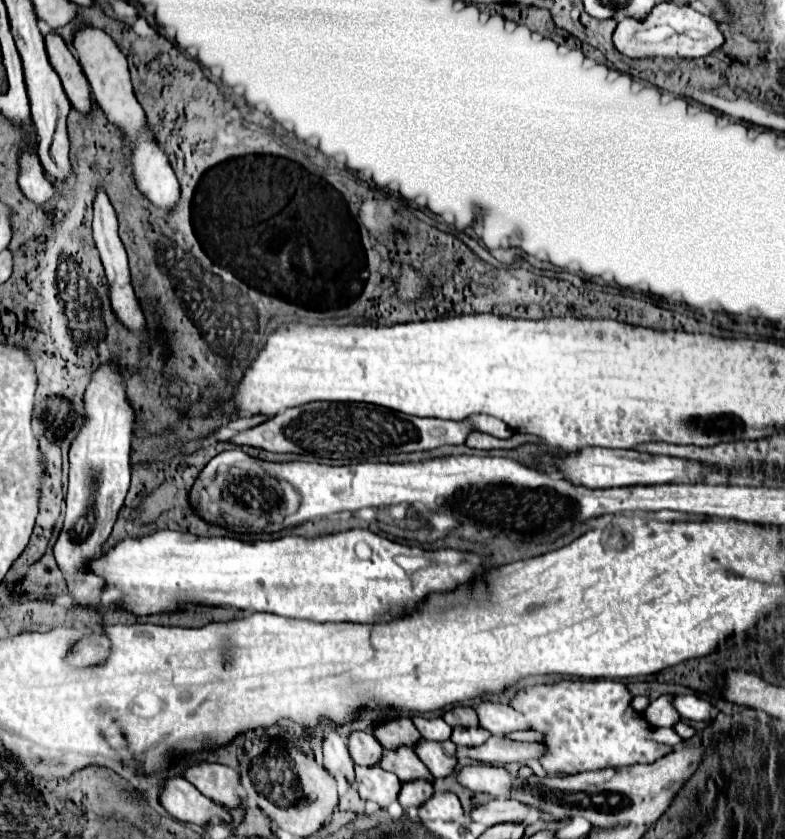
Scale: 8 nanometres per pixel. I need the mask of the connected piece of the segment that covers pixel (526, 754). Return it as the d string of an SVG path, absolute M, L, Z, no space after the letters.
M491 736L481 748L469 748L467 754L473 760L483 764L511 764L511 762L525 762L525 760L539 760L545 754L543 744L529 744L529 742L513 742L505 738Z

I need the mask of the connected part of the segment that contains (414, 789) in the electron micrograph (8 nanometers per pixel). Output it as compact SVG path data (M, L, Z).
M417 780L417 784L403 784L399 802L403 808L421 808L431 796L433 796L433 786L425 780Z

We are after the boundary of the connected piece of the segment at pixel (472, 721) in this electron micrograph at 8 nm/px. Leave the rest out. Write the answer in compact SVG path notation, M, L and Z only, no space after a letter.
M455 706L455 710L449 710L443 714L443 720L449 724L449 726L463 726L463 728L477 728L479 726L479 718L477 718L477 712L473 708L467 708L467 706Z

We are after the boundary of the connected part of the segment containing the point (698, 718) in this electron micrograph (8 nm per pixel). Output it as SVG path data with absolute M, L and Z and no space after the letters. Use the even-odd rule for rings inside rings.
M693 694L685 696L675 696L673 700L675 708L685 720L695 720L695 722L711 722L715 718L715 706L703 698L697 698Z

